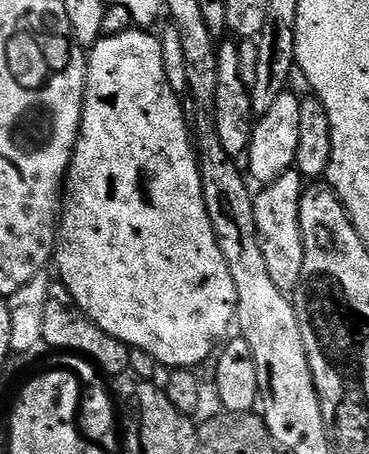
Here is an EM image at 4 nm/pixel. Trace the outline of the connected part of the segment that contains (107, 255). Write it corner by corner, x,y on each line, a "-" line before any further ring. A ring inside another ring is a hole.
134,31
136,32
116,32
113,36
104,34
87,53
88,77
84,83
80,136
76,140
76,148
72,152
72,161
62,189
62,215
58,220
60,236
55,237
54,261
56,260
56,268
60,271
59,283
68,289
77,308
82,309
84,315
89,316
105,334
115,340
121,340
137,353
140,351
153,356
158,363
165,364
168,370
192,370
196,368
195,364
202,363
212,351
215,353
221,341
229,335
228,327
233,327
236,318
236,287
232,271
224,260
222,250
219,249
208,217
200,177
200,161
197,153
193,151
194,140
190,135
189,121
186,119
186,108
184,112
183,106
180,105
181,97
171,89
170,82
167,81
163,66
163,46
156,36
151,36
151,31

